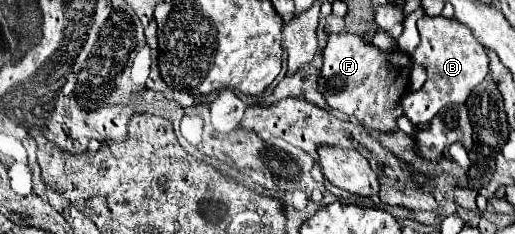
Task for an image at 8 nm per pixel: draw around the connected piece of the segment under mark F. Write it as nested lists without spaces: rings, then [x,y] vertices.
[[[330,34],[322,50],[324,66],[318,76],[318,90],[324,94],[330,108],[348,114],[362,126],[378,132],[396,132],[396,120],[404,114],[400,108],[402,96],[408,92],[412,60],[402,50],[382,52],[372,42],[364,42],[356,34]]]

